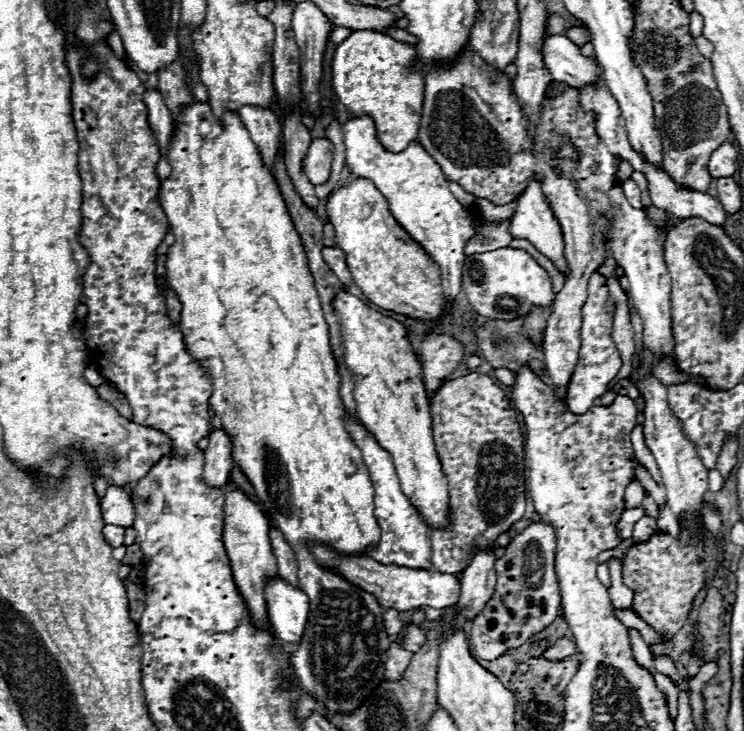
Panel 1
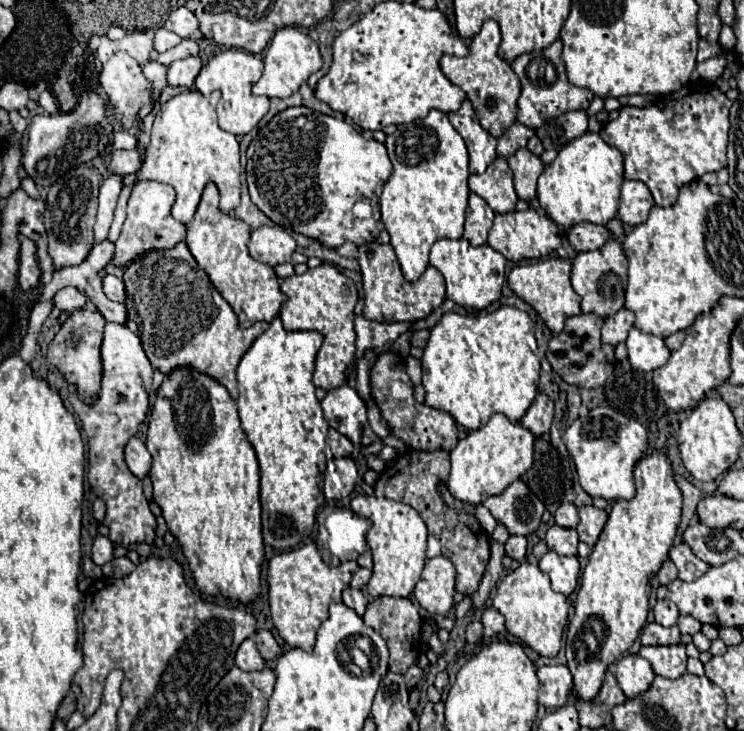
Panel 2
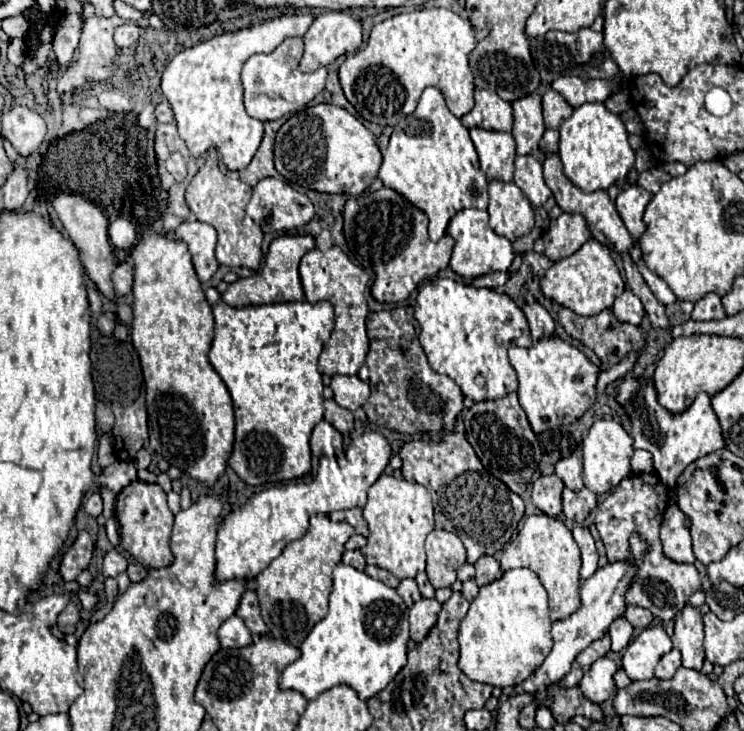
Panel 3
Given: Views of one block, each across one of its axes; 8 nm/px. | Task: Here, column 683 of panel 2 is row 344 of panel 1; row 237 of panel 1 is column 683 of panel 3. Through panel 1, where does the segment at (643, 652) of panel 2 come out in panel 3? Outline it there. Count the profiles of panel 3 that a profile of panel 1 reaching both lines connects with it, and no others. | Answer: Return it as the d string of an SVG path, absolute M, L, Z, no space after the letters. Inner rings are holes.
M690 604L674 618L674 636L672 642L682 654L682 666L700 670L704 662L704 624L702 612Z

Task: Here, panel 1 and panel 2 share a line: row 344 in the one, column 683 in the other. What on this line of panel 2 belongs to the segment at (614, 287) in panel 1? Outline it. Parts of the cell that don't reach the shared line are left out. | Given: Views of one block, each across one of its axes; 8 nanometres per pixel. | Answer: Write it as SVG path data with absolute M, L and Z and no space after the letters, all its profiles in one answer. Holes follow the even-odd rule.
M680 616L678 618L678 630L682 634L696 634L700 630L700 622L694 620L692 616Z

